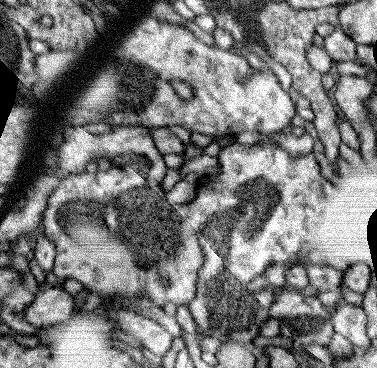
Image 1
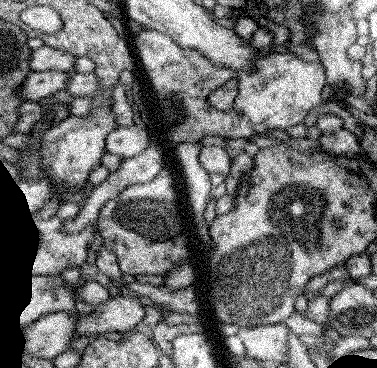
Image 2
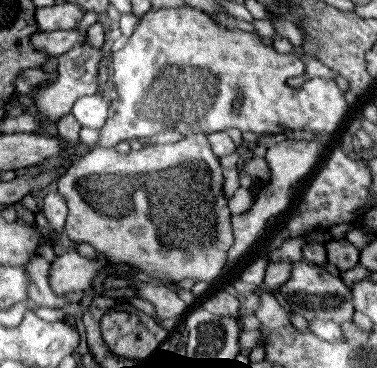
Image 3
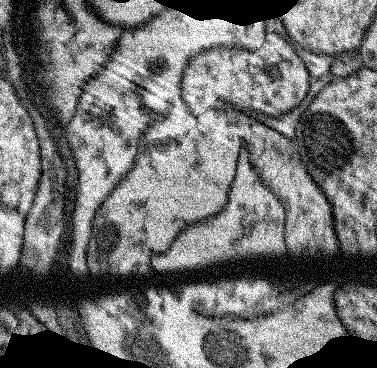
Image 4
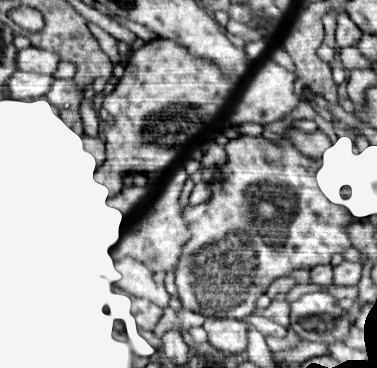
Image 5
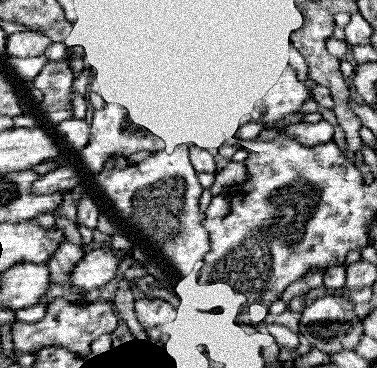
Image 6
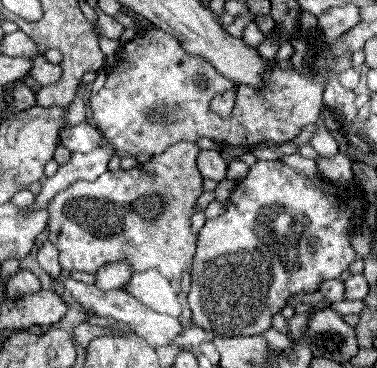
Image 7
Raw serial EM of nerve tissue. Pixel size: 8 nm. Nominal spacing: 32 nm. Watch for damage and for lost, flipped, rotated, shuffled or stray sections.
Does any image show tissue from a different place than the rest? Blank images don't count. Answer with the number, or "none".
4

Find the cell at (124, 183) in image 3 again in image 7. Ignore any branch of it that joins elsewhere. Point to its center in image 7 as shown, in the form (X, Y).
(143, 215)

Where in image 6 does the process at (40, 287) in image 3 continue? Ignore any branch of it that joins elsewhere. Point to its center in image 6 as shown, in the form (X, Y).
(61, 264)

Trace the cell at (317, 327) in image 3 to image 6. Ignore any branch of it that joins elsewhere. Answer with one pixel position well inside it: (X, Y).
(347, 361)

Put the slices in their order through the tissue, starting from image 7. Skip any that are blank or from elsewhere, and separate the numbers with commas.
7, 2, 5, 6, 1, 3

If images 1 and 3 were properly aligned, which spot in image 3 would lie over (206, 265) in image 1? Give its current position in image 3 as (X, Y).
(233, 245)

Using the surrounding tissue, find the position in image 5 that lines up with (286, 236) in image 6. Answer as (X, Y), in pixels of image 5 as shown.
(269, 233)

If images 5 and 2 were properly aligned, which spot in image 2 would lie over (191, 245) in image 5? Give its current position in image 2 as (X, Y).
(220, 257)

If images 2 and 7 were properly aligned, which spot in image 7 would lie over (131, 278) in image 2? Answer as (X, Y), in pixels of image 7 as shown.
(67, 274)

